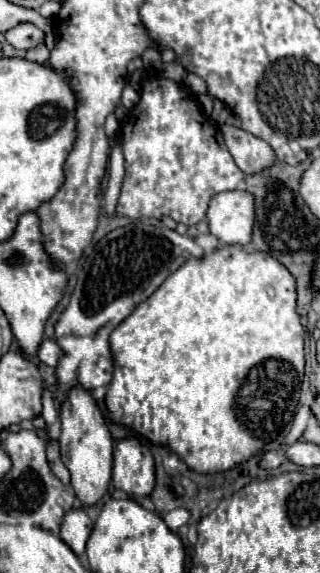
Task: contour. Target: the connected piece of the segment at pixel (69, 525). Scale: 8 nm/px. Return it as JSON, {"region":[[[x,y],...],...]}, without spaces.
{"region":[[[71,508],[61,520],[61,538],[77,556],[83,556],[91,528],[93,520],[87,516],[85,508]]]}

